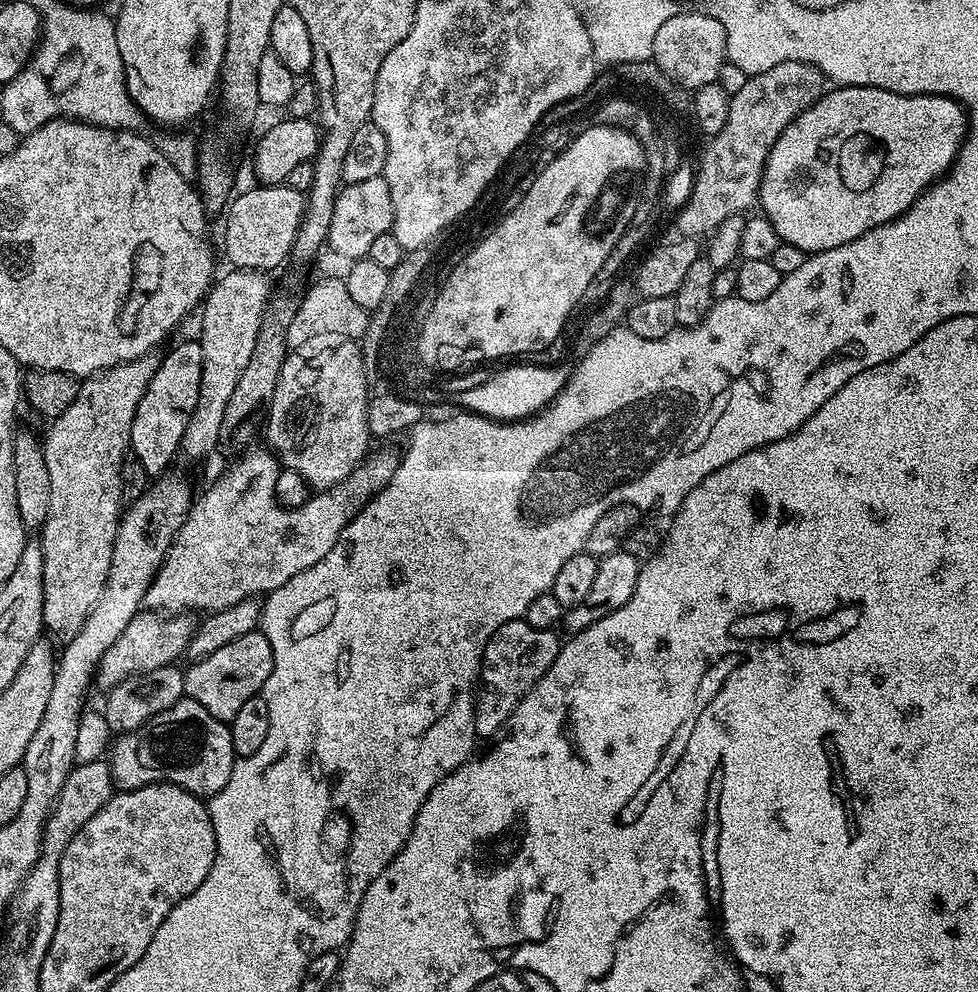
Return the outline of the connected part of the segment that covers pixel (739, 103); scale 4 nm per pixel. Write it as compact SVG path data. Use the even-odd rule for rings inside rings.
M780 60L778 66L770 66L770 70L748 77L746 86L729 99L730 114L726 114L726 126L707 141L700 164L698 160L692 192L674 216L680 231L677 233L684 238L704 238L722 226L726 218L747 213L747 208L755 209L760 198L764 163L774 142L782 130L786 130L798 114L815 104L825 91L826 77L806 62Z

